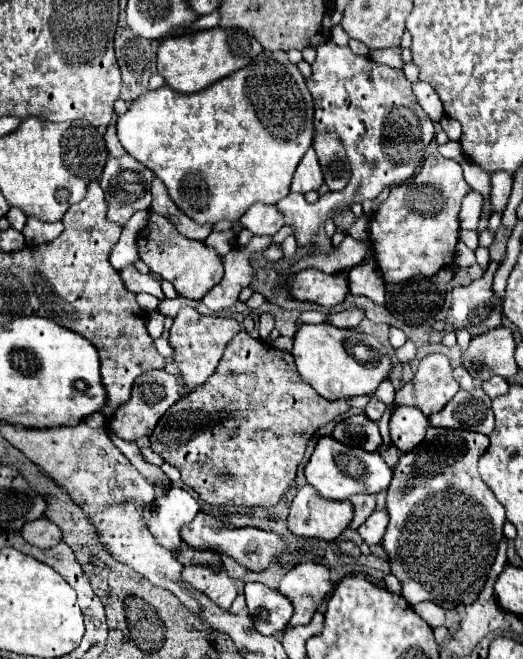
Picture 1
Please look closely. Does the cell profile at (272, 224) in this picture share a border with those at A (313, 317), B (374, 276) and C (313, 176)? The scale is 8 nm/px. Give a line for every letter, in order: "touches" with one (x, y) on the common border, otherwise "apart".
A: apart
B: apart
C: apart

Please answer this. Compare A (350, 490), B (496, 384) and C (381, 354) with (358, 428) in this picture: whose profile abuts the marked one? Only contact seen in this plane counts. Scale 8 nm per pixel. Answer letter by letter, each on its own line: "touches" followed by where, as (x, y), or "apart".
A: touches (351, 446)
B: apart
C: apart

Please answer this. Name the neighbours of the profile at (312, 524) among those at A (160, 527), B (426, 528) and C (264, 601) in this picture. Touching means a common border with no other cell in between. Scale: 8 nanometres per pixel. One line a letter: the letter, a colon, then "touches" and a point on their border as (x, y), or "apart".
A: apart
B: apart
C: apart

